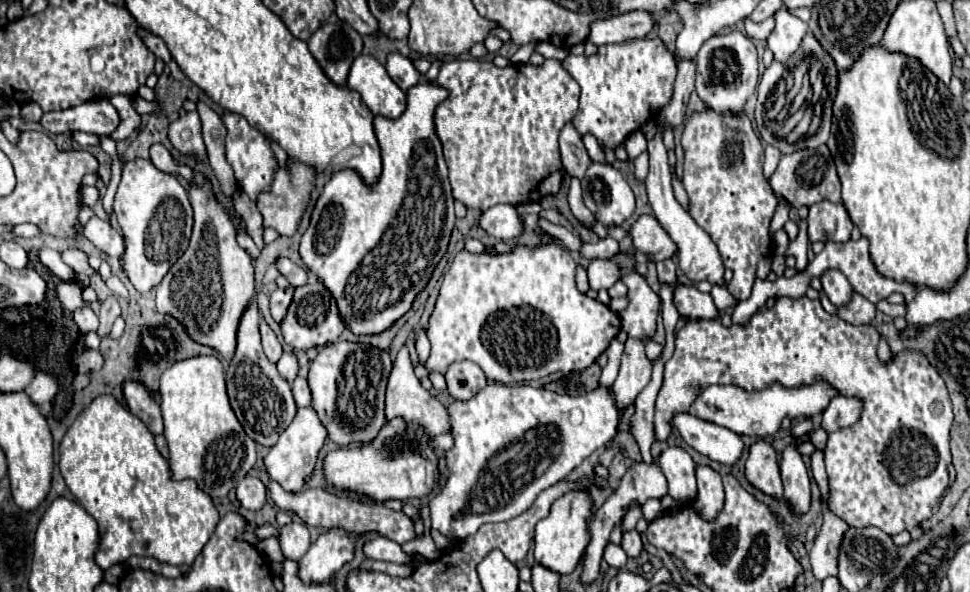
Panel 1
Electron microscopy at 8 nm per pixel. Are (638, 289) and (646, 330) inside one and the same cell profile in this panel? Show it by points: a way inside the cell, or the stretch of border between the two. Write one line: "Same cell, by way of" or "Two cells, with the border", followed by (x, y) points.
Same cell, by way of (644, 310)

